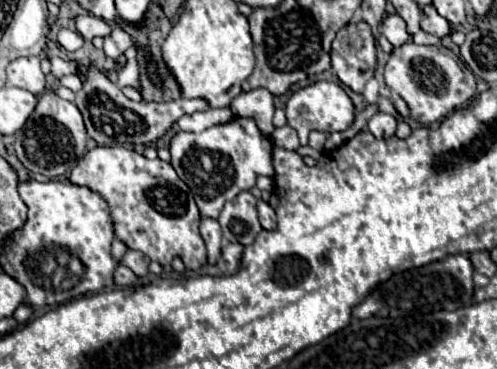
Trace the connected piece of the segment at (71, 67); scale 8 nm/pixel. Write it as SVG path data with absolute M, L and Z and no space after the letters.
M53 56L53 58L49 58L49 60L51 60L51 74L53 74L55 78L61 78L61 76L73 74L73 72L79 72L77 62L67 62L67 60L61 60L61 58L57 58L57 56Z

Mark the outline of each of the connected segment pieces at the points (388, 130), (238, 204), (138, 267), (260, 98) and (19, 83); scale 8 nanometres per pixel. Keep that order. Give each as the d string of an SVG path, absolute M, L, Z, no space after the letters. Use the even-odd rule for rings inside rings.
M377 112L377 114L369 120L367 128L369 128L369 132L371 132L375 138L389 138L389 136L393 136L395 130L397 130L397 120L395 120L395 116L391 116L391 114Z
M239 192L233 200L225 204L223 212L219 214L219 224L223 236L229 242L239 242L243 246L249 246L261 232L255 202L257 198L251 192Z
M127 250L125 252L125 256L119 260L119 264L123 264L123 266L127 266L127 268L131 268L137 276L147 276L147 266L149 266L149 258L145 258L145 254L141 254L141 252L137 252L137 250Z
M257 88L251 92L241 92L231 102L231 110L235 116L253 118L263 136L269 138L273 134L273 130L275 130L275 126L273 126L275 106L273 106L273 96L269 90Z
M23 56L7 66L7 84L29 90L39 96L45 90L45 74L41 72L37 56Z

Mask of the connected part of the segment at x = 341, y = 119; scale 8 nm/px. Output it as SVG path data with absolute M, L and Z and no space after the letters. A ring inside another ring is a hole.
M315 82L313 86L297 90L289 98L285 112L287 112L287 124L299 132L301 146L308 144L308 136L311 130L321 130L327 134L341 132L341 130L347 130L355 120L355 106L353 106L351 98L335 82Z

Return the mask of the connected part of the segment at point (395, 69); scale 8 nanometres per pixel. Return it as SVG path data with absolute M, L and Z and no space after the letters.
M405 42L403 46L393 48L385 66L385 84L409 104L411 118L421 124L445 118L451 110L463 106L475 96L473 72L445 46L417 46L413 42Z

